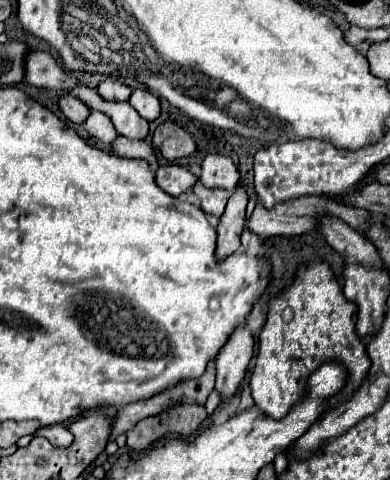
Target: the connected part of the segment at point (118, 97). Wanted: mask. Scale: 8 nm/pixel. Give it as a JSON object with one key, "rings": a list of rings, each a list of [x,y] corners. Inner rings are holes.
{"rings":[[[103,81],[99,85],[101,97],[109,99],[109,101],[127,101],[131,95],[131,87],[119,83],[119,81]]]}

